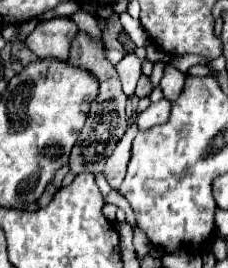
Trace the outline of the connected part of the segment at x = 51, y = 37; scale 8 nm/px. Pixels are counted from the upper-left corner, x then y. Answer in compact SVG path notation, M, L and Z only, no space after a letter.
M53 18L53 20L41 22L33 30L33 34L27 36L25 44L41 60L55 58L55 60L65 62L69 58L69 48L77 32L79 30L71 18Z

